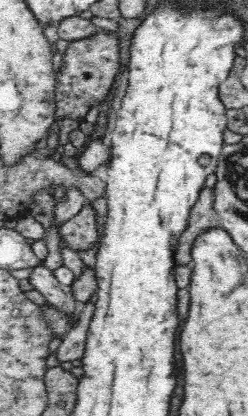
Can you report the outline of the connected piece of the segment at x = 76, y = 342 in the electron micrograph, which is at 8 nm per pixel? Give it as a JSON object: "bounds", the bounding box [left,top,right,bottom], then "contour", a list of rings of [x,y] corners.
{"bounds":[58,301,95,362],"contour":[[[88,301],[78,310],[78,322],[63,336],[58,348],[58,360],[70,362],[79,360],[84,356],[87,340],[87,330],[94,312],[95,306]]]}

